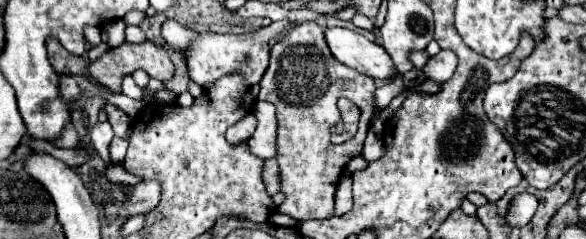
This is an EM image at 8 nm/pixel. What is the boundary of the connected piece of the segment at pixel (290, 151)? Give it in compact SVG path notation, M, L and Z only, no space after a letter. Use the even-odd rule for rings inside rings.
M304 22L288 30L270 50L270 66L260 80L258 100L272 102L278 118L278 162L282 172L282 188L286 200L278 206L280 214L290 216L296 222L312 218L334 216L334 192L340 174L348 160L360 154L372 114L374 114L374 78L336 62L330 54L324 28L316 22ZM338 98L352 100L362 116L354 138L344 144L330 142L330 128L338 120Z

